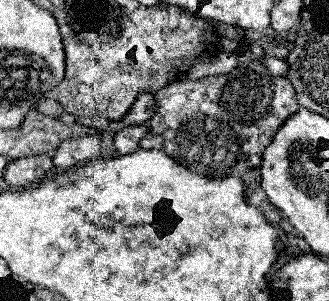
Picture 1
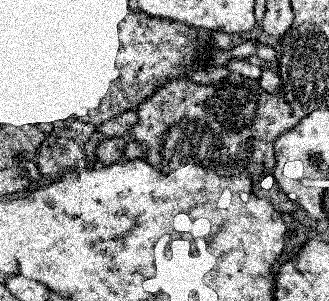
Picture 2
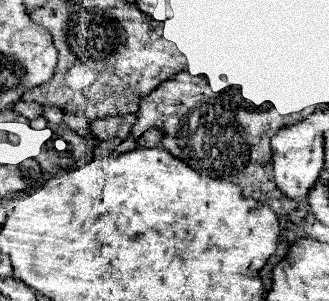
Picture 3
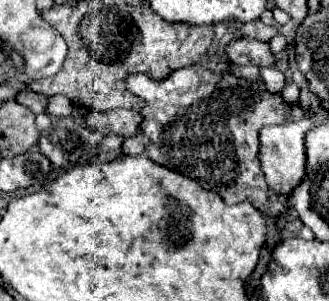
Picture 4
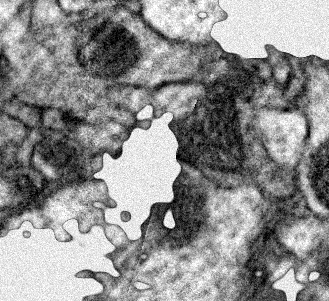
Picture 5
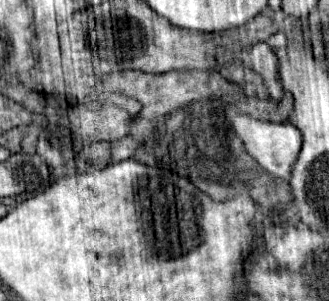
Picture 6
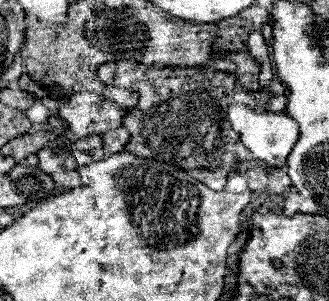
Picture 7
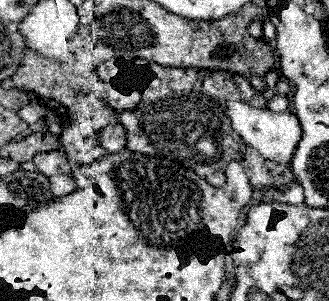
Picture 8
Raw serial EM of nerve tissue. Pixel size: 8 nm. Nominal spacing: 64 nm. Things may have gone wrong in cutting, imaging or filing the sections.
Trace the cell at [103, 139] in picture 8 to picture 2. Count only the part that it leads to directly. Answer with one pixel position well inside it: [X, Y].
[134, 150]

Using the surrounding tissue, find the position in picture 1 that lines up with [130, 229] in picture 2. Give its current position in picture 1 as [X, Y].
[117, 237]

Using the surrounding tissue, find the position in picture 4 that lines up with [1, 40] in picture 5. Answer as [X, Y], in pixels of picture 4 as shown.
[7, 26]

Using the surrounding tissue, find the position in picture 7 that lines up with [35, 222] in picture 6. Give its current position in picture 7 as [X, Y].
[39, 231]

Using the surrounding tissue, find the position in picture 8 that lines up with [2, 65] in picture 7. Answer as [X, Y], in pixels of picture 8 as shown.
[0, 68]

